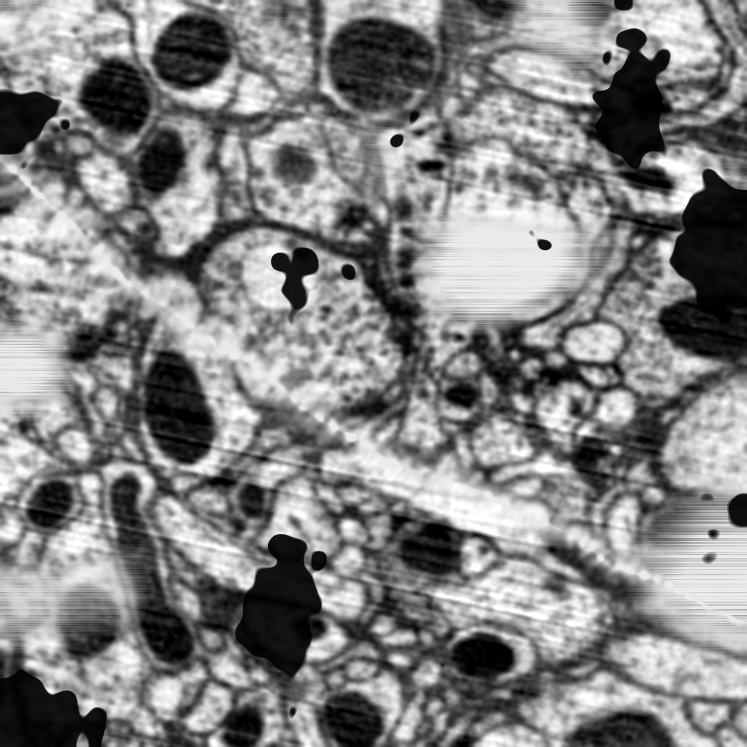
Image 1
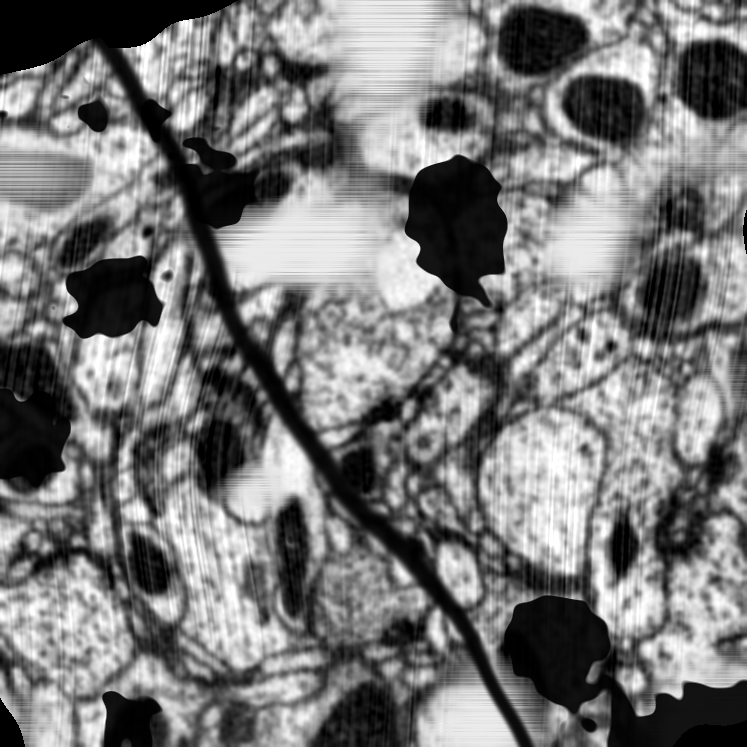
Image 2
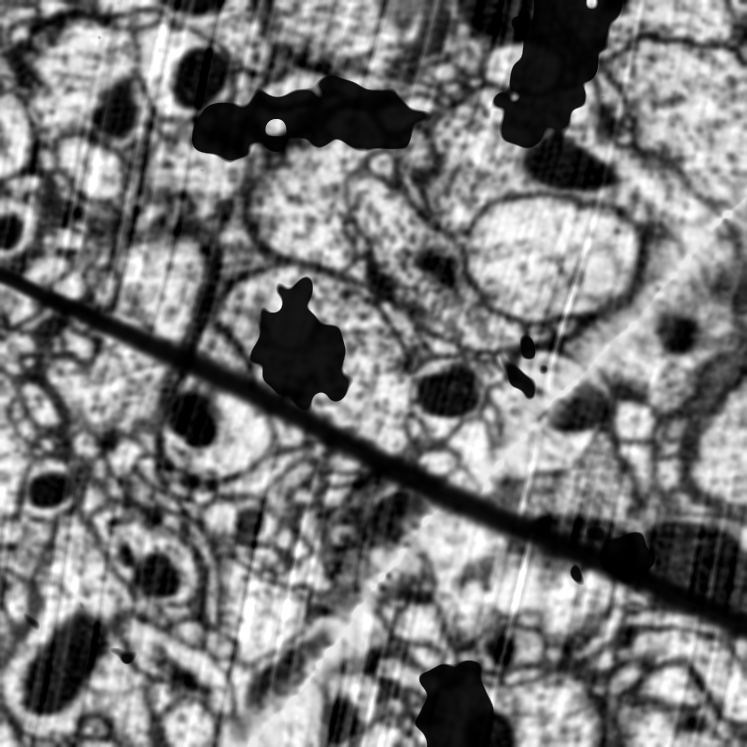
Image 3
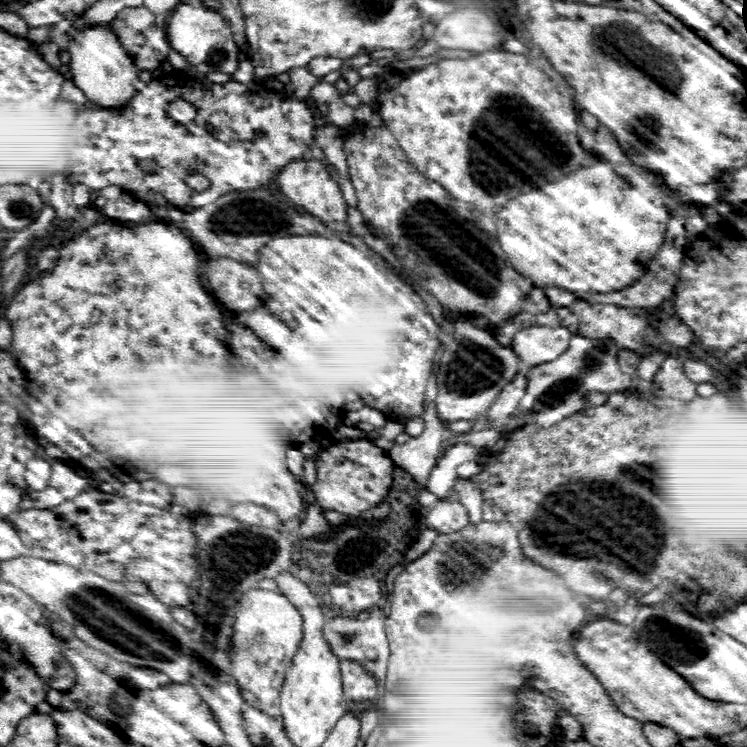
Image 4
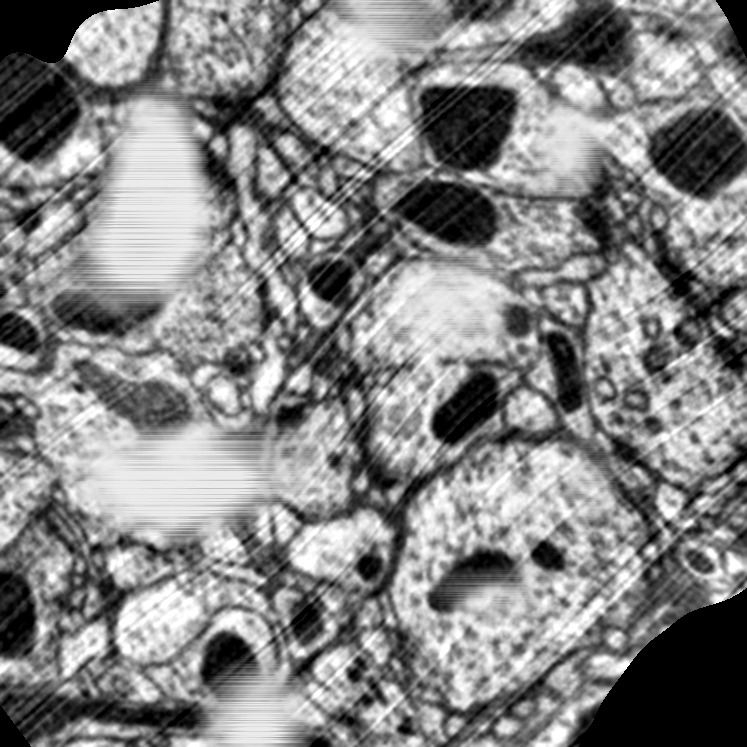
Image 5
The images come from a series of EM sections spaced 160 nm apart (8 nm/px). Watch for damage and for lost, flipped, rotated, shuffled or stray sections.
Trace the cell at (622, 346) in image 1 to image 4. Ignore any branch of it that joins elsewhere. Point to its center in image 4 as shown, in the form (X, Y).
(536, 346)

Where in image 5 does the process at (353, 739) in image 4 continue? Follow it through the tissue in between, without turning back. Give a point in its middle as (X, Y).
(92, 639)

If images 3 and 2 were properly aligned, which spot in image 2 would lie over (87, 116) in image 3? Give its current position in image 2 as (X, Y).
(537, 15)

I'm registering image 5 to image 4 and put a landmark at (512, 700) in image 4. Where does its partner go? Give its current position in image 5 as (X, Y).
(13, 423)

